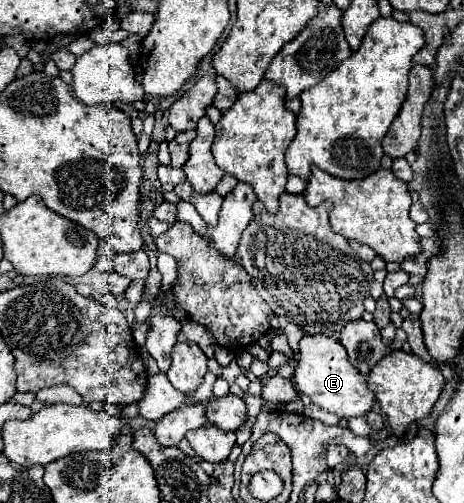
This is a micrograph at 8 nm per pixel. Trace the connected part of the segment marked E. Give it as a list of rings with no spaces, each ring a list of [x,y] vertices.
[[[304,335],[298,343],[298,365],[294,369],[294,385],[300,393],[308,395],[318,407],[340,419],[366,415],[374,403],[366,379],[350,365],[342,343],[326,335]]]

